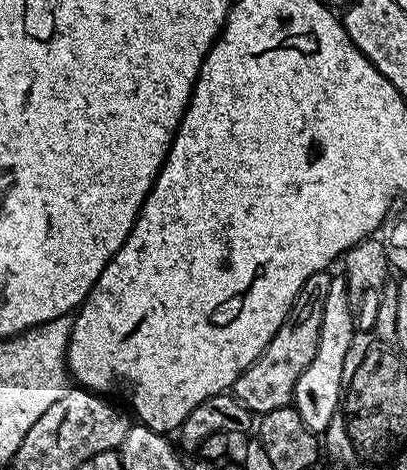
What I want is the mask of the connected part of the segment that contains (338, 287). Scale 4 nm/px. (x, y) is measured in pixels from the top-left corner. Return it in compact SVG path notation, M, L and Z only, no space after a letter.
M334 277L327 289L327 301L323 305L323 325L319 333L319 349L315 361L303 371L303 377L295 383L295 393L291 406L303 417L303 425L314 433L324 433L335 417L336 409L342 399L343 361L355 342L353 335L354 308L349 305L349 290L345 288L344 278Z

